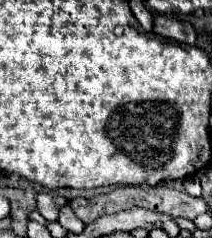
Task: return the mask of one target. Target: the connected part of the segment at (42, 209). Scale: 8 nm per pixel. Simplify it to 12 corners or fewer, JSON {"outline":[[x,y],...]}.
{"outline":[[49,193],[37,195],[37,211],[47,221],[57,221],[67,199]]}

